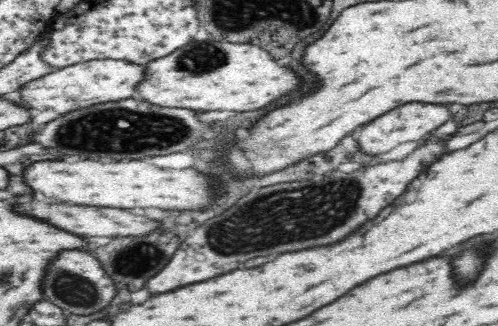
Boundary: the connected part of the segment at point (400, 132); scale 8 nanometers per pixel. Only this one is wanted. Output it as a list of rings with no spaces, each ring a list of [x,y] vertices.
[[[412,102],[412,104],[404,104],[402,108],[396,108],[392,112],[382,114],[380,118],[372,120],[358,136],[358,144],[360,150],[366,156],[378,156],[378,154],[386,154],[390,150],[394,150],[396,146],[408,144],[408,142],[418,142],[424,136],[428,136],[432,130],[436,130],[438,126],[446,124],[448,120],[452,120],[452,112],[448,106],[444,104],[424,104],[424,102]]]

